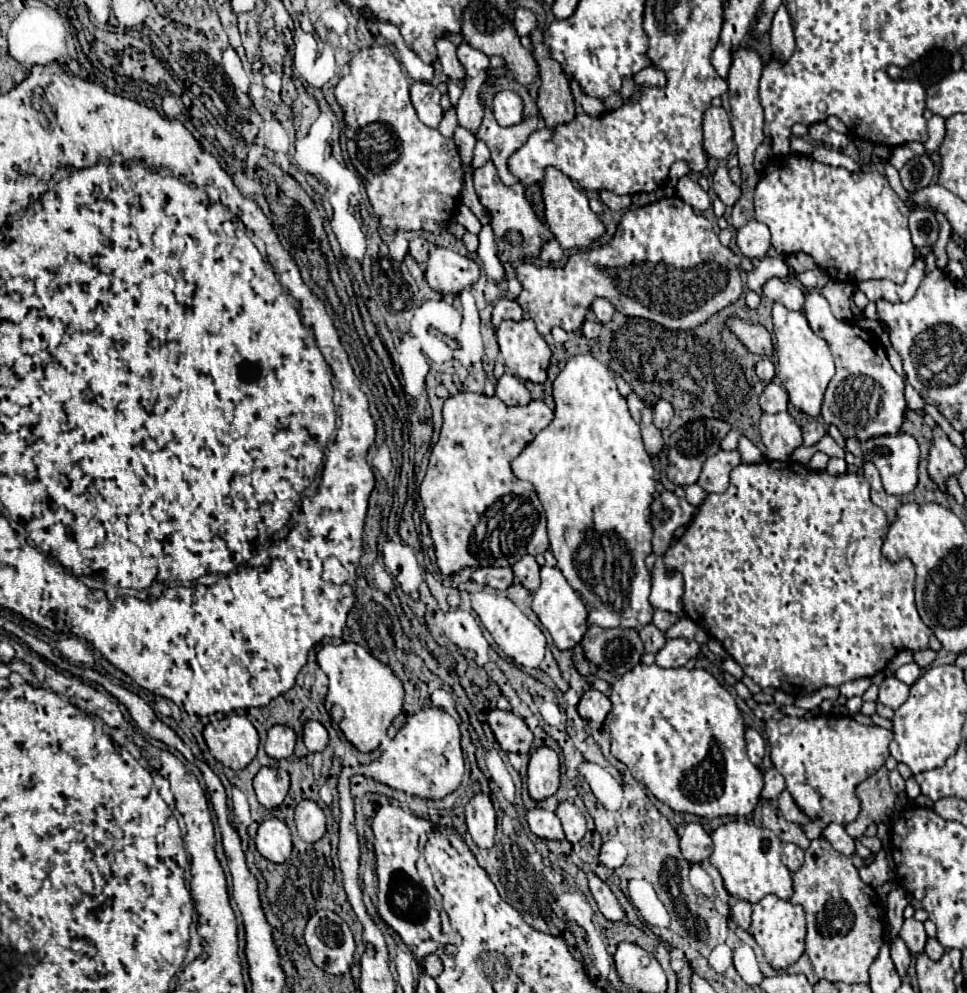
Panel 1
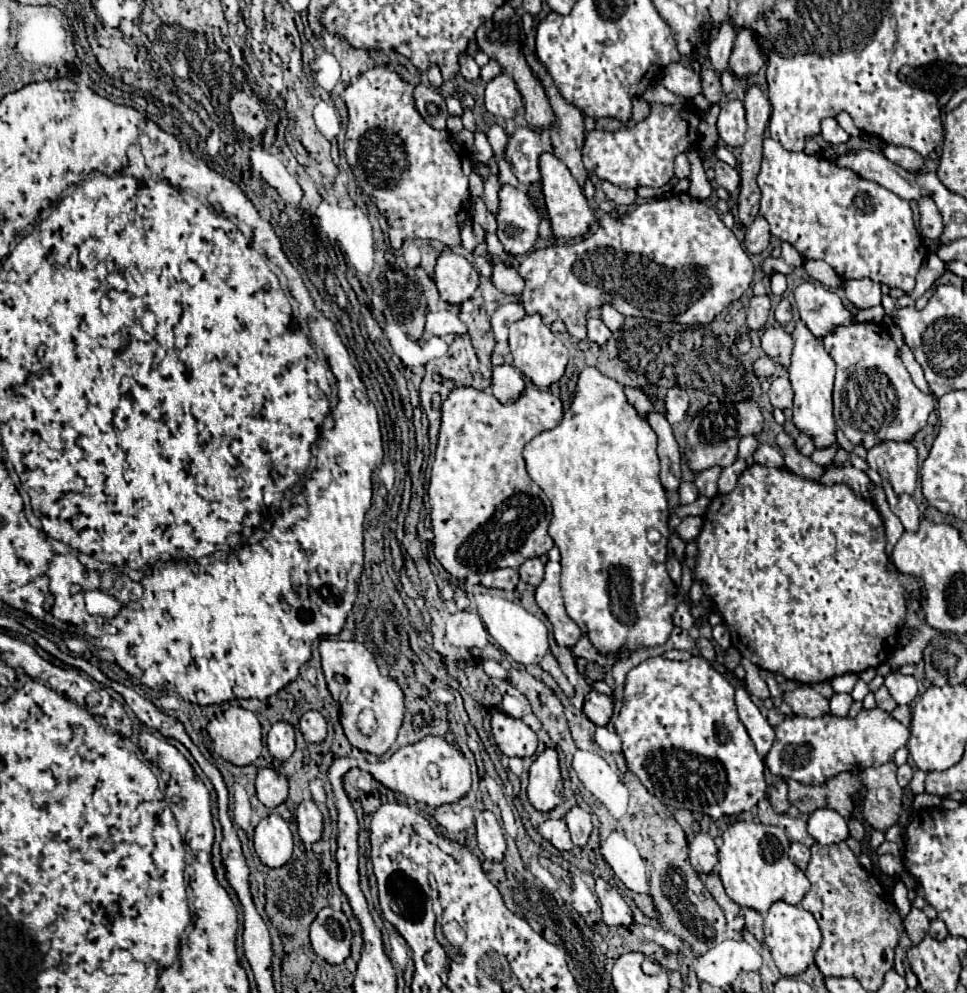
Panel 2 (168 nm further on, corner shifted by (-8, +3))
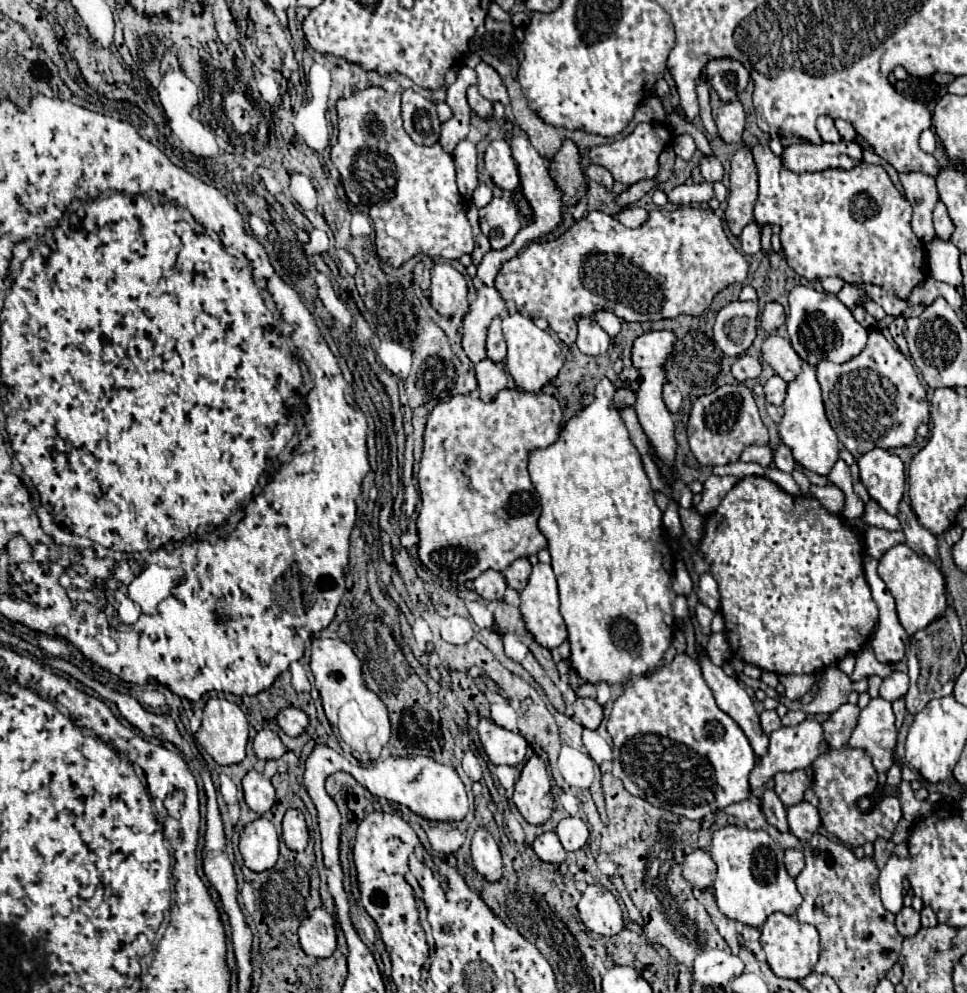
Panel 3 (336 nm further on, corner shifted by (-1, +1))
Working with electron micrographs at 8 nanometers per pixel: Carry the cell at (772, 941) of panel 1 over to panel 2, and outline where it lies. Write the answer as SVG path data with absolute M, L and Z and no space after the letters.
M775 901L765 915L765 945L769 947L781 975L793 977L805 971L809 963L813 963L815 951L821 945L821 931L815 917L809 911L805 911L801 905Z

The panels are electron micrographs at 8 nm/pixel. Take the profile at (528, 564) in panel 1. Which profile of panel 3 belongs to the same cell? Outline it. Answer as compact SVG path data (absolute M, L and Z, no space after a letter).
M516 559L506 571L504 571L504 579L508 583L508 587L516 589L516 591L522 591L528 583L528 577L530 577L530 571L532 571L532 565L528 559Z

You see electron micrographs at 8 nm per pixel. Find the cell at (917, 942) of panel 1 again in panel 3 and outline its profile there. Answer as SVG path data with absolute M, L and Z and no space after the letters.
M904 907L904 909L896 915L896 929L898 929L904 937L918 933L918 929L920 929L920 913L914 911L912 907Z

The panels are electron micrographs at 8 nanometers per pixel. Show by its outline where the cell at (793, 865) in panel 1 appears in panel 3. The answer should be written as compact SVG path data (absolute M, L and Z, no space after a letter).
M788 849L784 857L784 865L790 877L798 877L798 873L804 869L804 853L798 849Z

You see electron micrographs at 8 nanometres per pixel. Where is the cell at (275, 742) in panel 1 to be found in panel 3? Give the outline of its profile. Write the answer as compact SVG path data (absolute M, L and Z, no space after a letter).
M262 729L256 733L252 749L254 749L256 757L260 757L260 759L280 759L286 751L280 737L270 729Z

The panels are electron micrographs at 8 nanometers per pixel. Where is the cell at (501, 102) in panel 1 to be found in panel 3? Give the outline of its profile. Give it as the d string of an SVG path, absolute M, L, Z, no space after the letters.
M480 61L480 63L476 65L476 75L478 75L480 93L482 93L488 101L492 101L492 103L500 101L500 103L504 103L504 105L510 103L508 91L504 89L504 83L502 83L500 75L496 73L496 69L492 69L488 63Z

